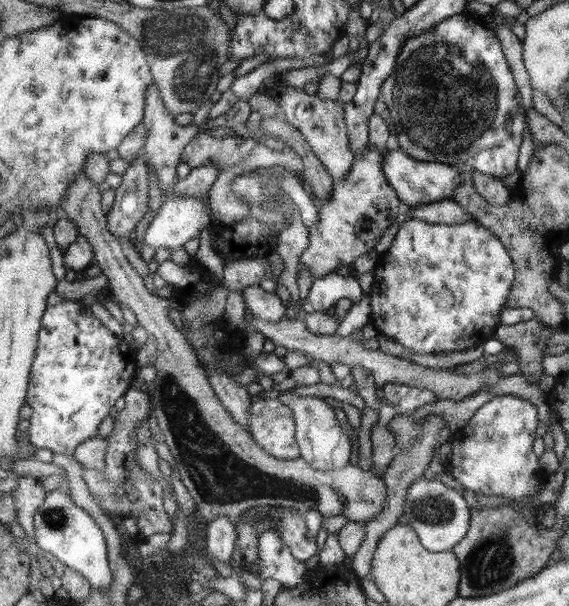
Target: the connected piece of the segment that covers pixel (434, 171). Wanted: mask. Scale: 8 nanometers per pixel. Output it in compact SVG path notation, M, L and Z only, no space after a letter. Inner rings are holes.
M401 148L388 150L385 153L382 169L385 178L395 190L396 197L407 205L407 208L419 207L443 199L453 199L455 190L459 188L462 181L461 172L456 166L418 161L405 154Z

